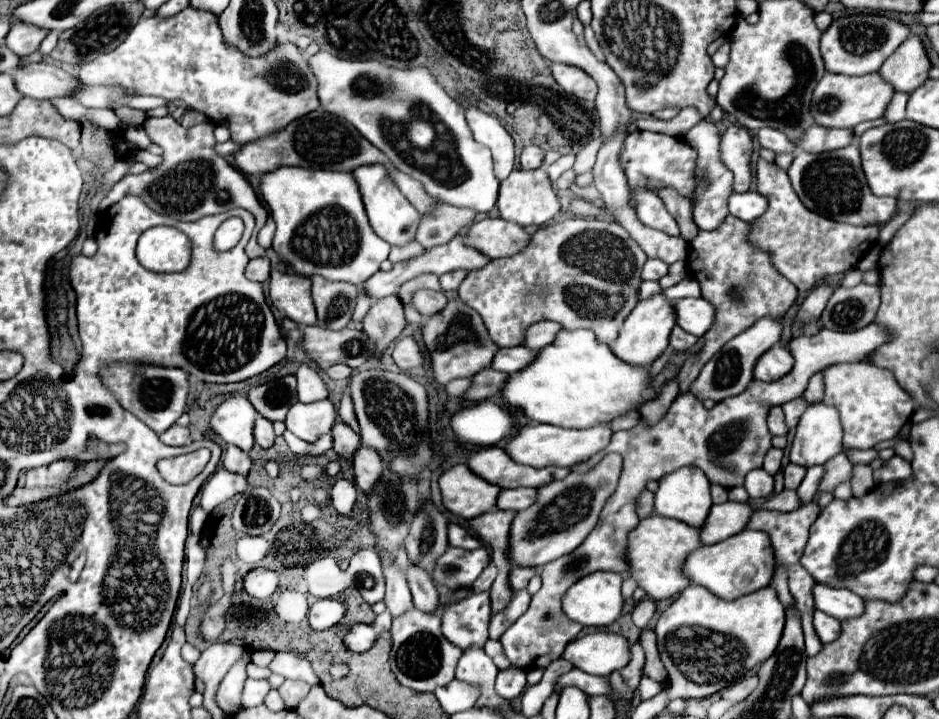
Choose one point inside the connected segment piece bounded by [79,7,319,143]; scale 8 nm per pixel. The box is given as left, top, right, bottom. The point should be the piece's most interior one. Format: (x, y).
(183, 58)

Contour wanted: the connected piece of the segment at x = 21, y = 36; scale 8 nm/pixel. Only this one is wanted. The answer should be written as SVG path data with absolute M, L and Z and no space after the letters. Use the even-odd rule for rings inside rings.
M13 23L9 35L5 37L5 45L17 53L19 57L31 55L33 51L39 49L41 41L47 37L47 29L41 29L37 25L25 25L25 23Z

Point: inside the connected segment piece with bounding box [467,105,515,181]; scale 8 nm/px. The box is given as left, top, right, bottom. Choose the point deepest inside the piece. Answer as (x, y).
(487, 129)

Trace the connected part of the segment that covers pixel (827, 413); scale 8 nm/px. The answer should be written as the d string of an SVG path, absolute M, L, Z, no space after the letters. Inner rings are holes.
M823 401L813 403L799 419L791 445L791 461L803 467L823 465L843 449L841 437L843 429L837 409Z

